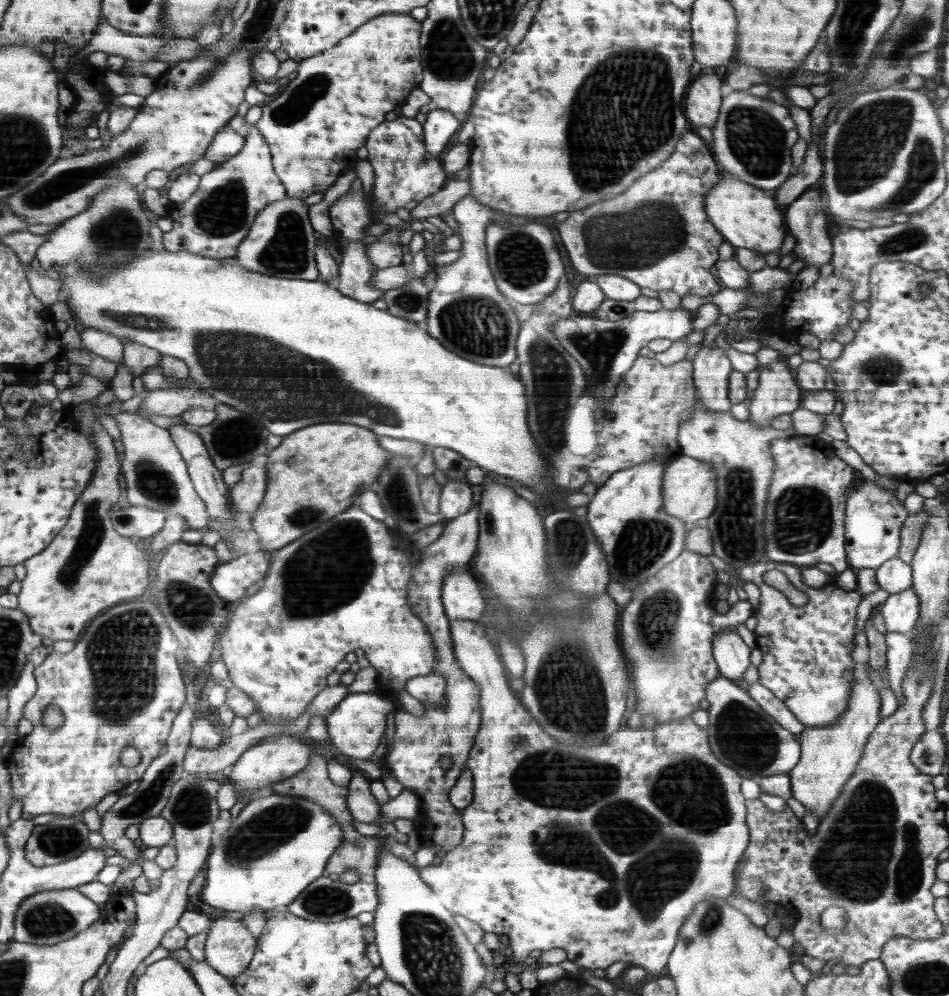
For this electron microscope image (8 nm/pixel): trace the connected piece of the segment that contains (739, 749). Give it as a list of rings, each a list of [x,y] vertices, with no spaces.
[[[718,676],[718,680],[714,679],[707,684],[705,691],[706,700],[710,702],[707,709],[710,744],[715,756],[724,764],[741,773],[746,780],[755,780],[757,783],[768,774],[766,768],[774,764],[780,764],[780,775],[789,773],[797,766],[798,758],[801,758],[801,744],[794,738],[795,734],[782,728],[782,725],[735,681]]]

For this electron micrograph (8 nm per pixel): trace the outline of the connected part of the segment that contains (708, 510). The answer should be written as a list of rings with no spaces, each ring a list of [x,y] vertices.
[[[680,456],[664,470],[661,491],[666,514],[674,516],[689,526],[700,518],[708,519],[716,511],[718,502],[717,472],[694,457]]]

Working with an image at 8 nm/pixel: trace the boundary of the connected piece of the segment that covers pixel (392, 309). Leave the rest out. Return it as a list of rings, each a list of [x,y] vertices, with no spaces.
[[[412,278],[406,284],[386,292],[384,302],[387,311],[404,320],[412,320],[424,325],[428,312],[428,294],[430,290],[421,278]]]

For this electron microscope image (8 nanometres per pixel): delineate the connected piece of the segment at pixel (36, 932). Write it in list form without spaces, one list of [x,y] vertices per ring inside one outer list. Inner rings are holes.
[[[74,889],[42,891],[23,900],[14,916],[16,929],[12,940],[38,946],[52,946],[74,938],[98,921],[101,908],[90,897]],[[54,918],[54,920],[52,920]]]

